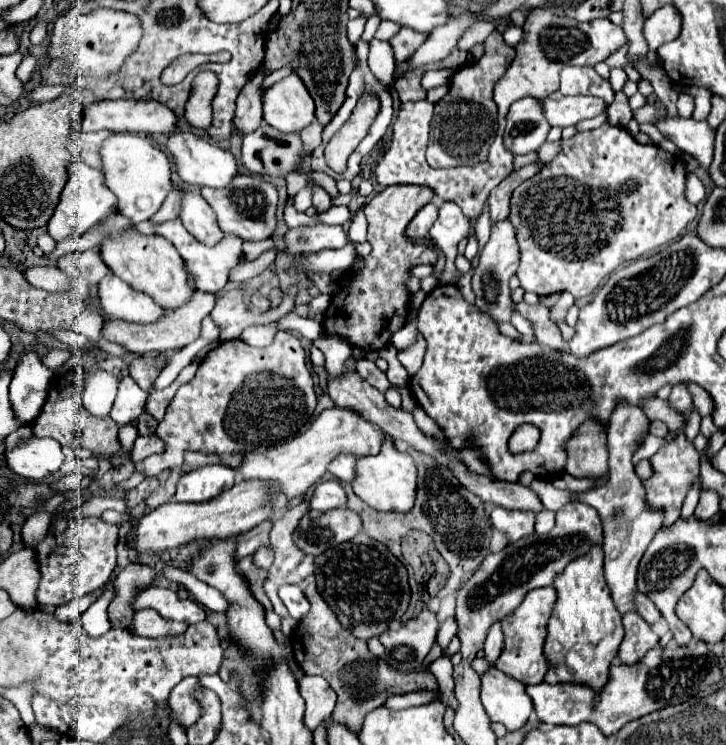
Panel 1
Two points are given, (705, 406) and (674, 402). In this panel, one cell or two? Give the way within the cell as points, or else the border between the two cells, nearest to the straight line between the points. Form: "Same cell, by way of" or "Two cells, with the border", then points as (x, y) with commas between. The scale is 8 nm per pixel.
Two cells, with the border (684, 383), (686, 385), (686, 388), (689, 390), (689, 393), (692, 394), (693, 409)

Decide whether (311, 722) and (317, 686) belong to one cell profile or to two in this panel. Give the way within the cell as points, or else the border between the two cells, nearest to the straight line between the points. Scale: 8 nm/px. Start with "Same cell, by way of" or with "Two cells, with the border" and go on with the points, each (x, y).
Same cell, by way of (316, 712)

